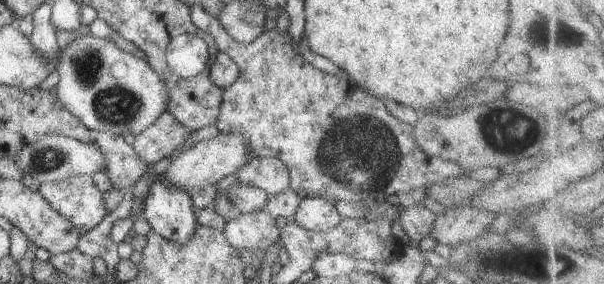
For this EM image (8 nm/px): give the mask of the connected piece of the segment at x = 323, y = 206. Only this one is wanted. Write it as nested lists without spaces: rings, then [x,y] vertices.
[[[322,196],[302,198],[294,217],[298,226],[315,232],[332,229],[341,219],[335,204]]]

